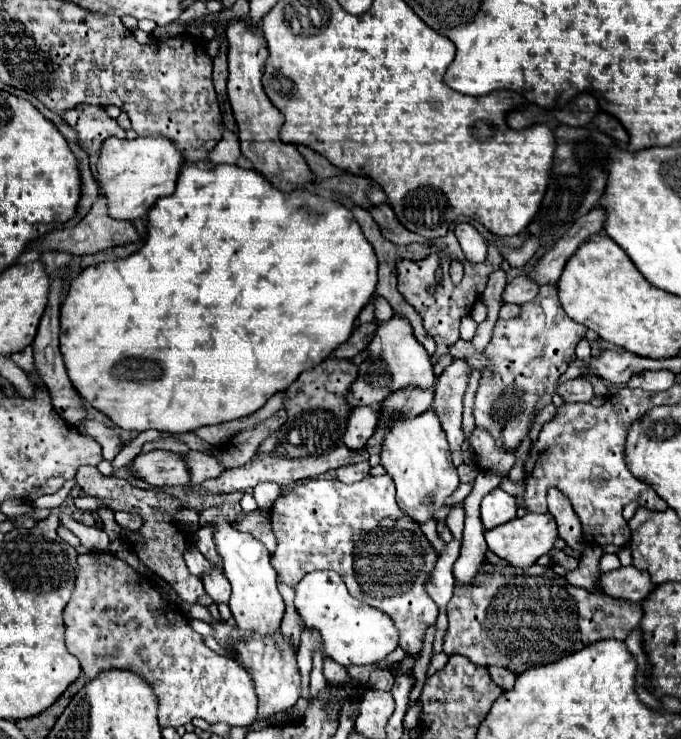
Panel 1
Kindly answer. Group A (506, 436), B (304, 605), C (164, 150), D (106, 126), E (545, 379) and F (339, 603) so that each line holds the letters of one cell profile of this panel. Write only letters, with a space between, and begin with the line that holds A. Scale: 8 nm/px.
A E
B F
C
D

